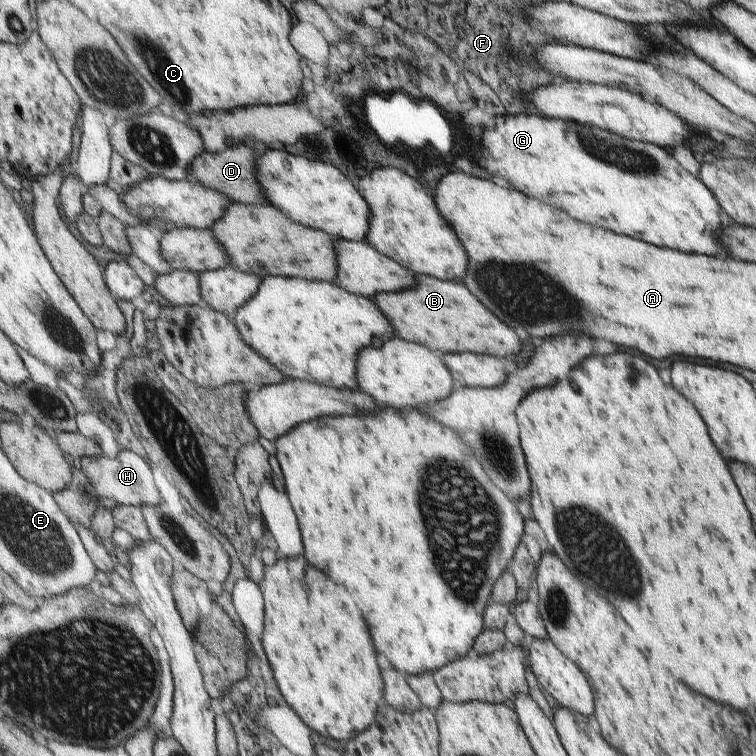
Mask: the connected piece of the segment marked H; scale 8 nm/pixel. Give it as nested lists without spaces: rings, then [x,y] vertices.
[[[121,450],[115,458],[107,457],[83,457],[81,467],[90,478],[96,493],[101,498],[114,500],[117,505],[133,505],[143,507],[145,505],[158,505],[163,501],[159,488],[153,484],[153,470],[141,456],[129,450]]]

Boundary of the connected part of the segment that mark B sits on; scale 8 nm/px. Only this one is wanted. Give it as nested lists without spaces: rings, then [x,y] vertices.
[[[415,274],[412,287],[397,292],[377,292],[371,301],[390,321],[393,336],[418,342],[442,356],[446,353],[475,353],[503,359],[520,350],[521,344],[513,329],[501,324],[490,309],[483,308],[479,300],[457,282]]]

